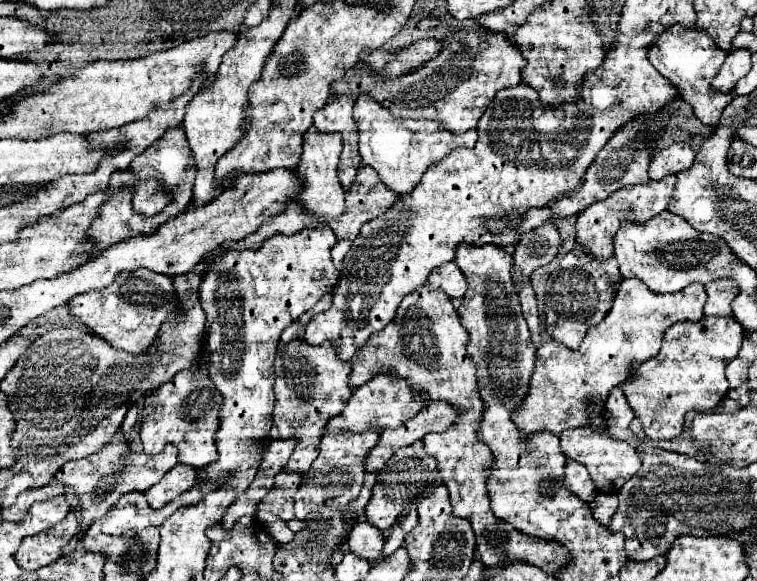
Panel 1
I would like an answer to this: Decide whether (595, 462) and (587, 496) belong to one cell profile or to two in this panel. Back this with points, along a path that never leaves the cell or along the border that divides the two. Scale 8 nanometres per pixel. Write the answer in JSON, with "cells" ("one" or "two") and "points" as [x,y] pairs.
{"cells":"two","points":[[566,458],[585,465],[598,492]]}

